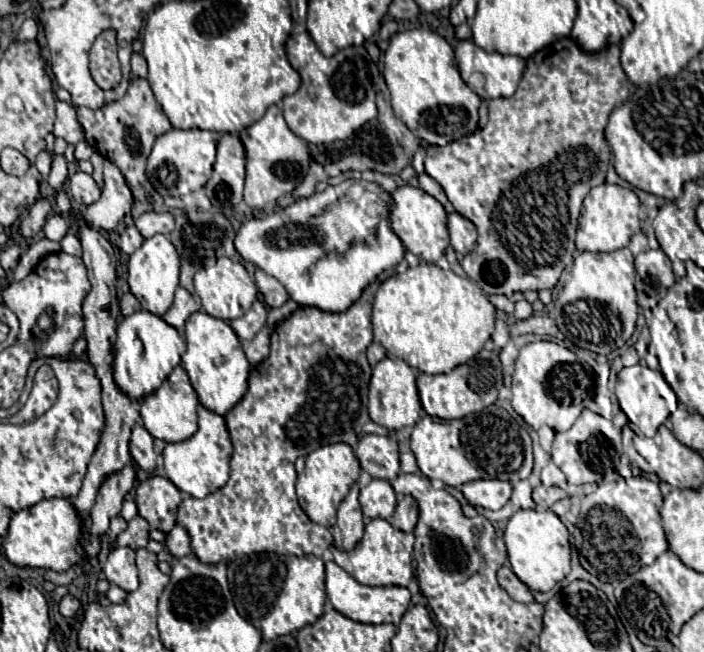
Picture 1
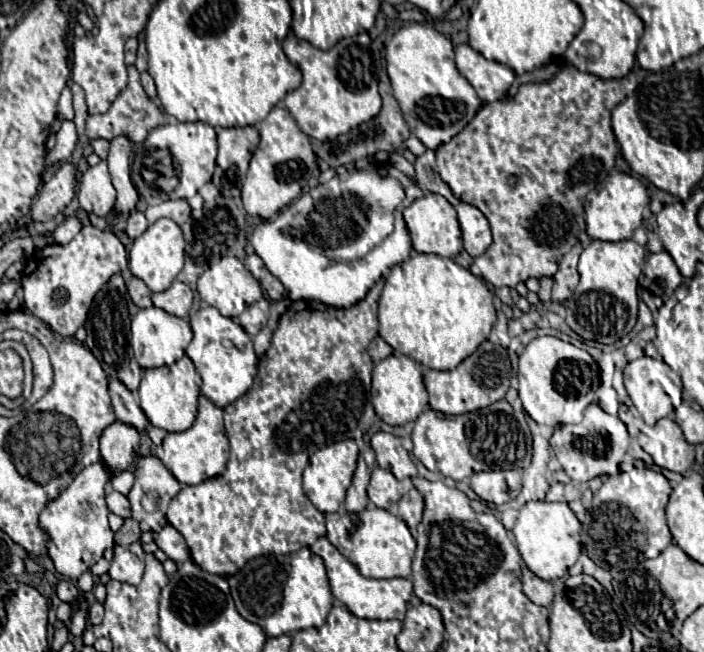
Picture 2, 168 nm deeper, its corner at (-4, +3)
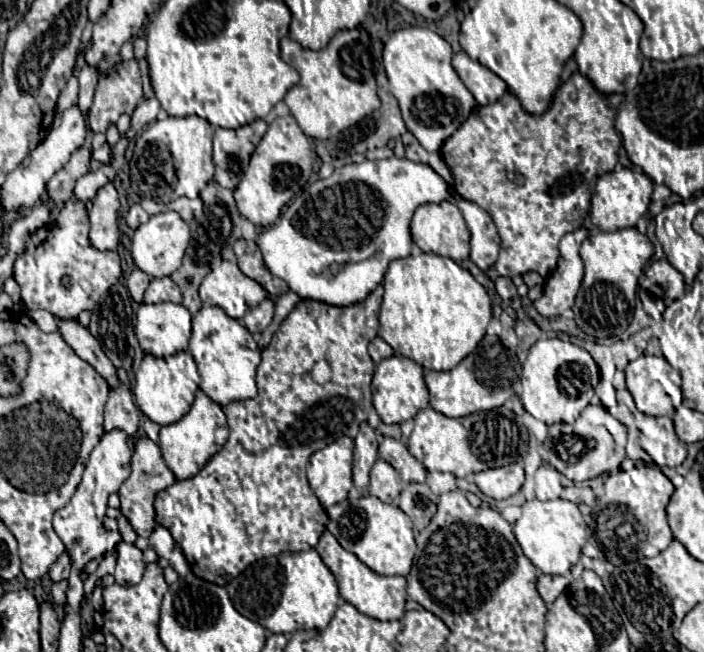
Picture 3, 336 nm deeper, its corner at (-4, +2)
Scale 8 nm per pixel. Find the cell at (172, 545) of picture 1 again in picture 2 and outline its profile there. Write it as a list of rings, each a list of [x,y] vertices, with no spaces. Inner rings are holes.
[[[169,524],[157,534],[155,542],[157,542],[157,546],[159,546],[171,560],[175,560],[177,564],[181,564],[181,562],[185,562],[185,560],[191,558],[189,548],[185,546],[185,538],[183,538],[173,526],[169,526]]]

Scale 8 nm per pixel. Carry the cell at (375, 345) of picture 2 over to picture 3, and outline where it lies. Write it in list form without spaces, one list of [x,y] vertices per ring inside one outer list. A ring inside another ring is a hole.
[[[375,337],[375,339],[369,343],[369,355],[371,355],[371,359],[373,359],[375,363],[379,363],[381,359],[391,357],[391,355],[393,355],[393,349],[391,349],[391,345],[387,345],[381,337]]]

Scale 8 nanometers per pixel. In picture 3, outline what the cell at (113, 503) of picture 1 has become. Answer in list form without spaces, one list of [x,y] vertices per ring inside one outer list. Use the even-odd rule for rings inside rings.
[[[117,369],[117,381],[117,387],[109,389],[105,405],[105,431],[123,429],[129,439],[133,439],[139,427],[139,409],[133,403],[129,373],[125,369]]]

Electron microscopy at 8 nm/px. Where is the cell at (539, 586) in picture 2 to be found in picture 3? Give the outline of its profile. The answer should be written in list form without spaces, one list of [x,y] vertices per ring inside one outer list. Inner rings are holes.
[[[539,573],[539,581],[537,581],[537,589],[543,597],[543,601],[547,605],[551,605],[557,595],[561,595],[561,591],[565,591],[565,587],[569,585],[569,581],[561,575],[545,575],[545,573]]]

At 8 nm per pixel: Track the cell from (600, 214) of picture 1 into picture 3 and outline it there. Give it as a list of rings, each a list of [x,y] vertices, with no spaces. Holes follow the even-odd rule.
[[[619,167],[611,173],[605,173],[595,183],[595,193],[591,199],[591,221],[603,231],[619,231],[635,227],[639,217],[647,213],[653,193],[653,181],[645,173],[633,173],[627,167]]]

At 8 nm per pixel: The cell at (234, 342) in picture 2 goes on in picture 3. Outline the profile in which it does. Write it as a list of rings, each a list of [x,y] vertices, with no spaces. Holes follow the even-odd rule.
[[[205,305],[193,315],[189,351],[199,369],[199,389],[207,393],[215,403],[227,405],[233,401],[253,399],[257,395],[255,369],[261,361],[261,349],[257,347],[251,333],[237,319],[227,317],[221,307]]]

